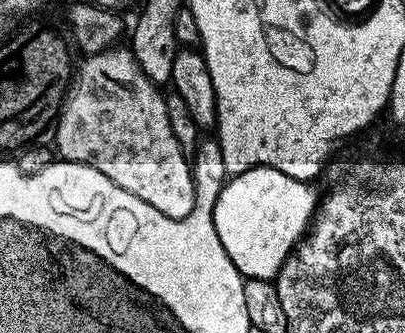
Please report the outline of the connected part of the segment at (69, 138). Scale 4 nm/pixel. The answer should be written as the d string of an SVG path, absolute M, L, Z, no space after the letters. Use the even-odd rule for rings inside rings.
M86 56L79 66L77 63L66 100L56 119L58 131L52 134L57 157L64 162L88 164L104 172L112 184L120 184L124 192L132 192L132 196L140 196L144 204L152 204L156 212L185 219L193 213L193 172L188 155L176 140L176 132L172 132L172 124L168 124L168 108L163 91L158 91L161 89L155 82L144 76L133 56L110 57L114 56Z

